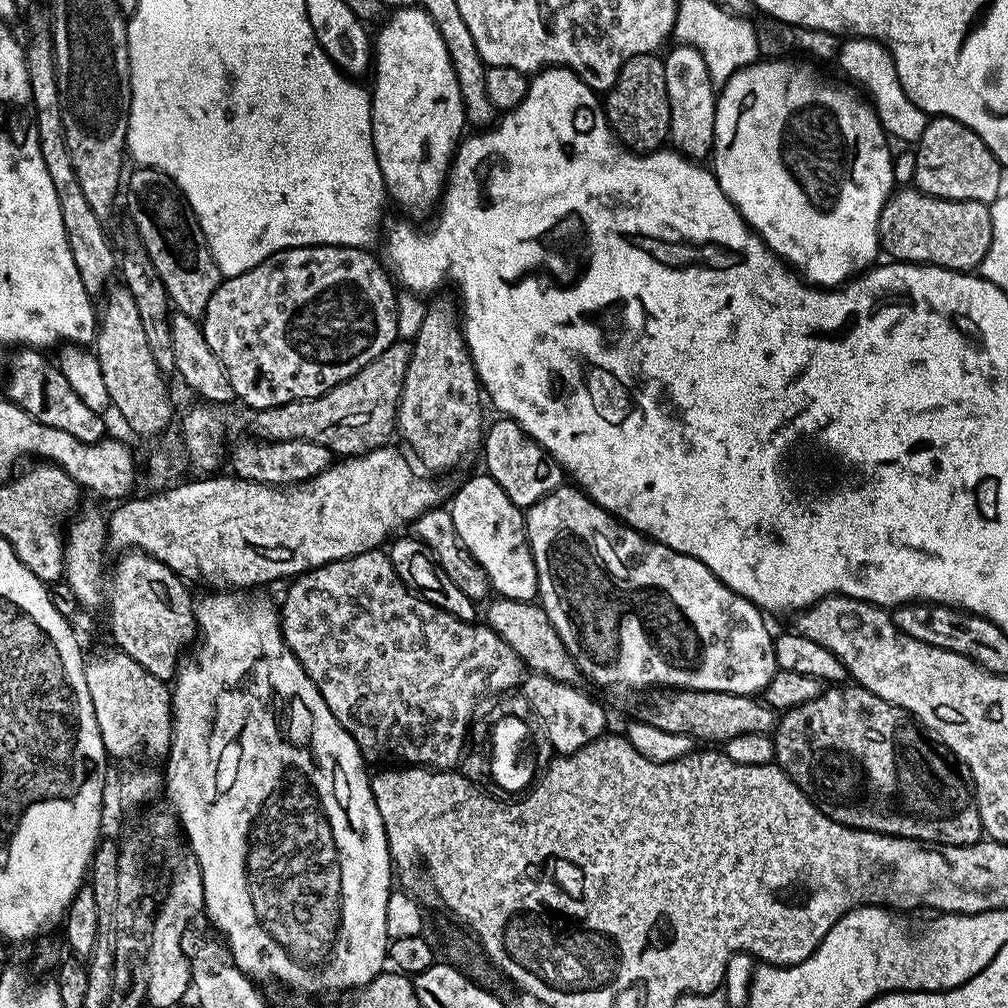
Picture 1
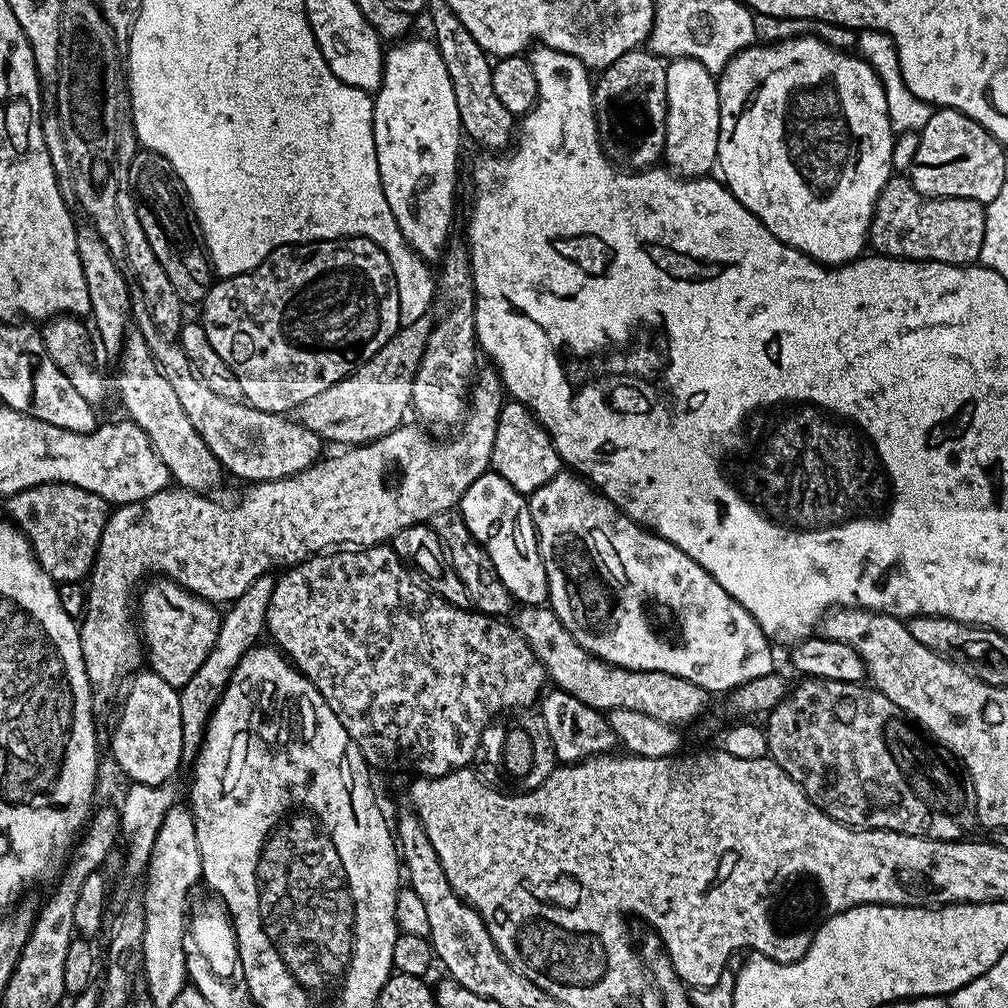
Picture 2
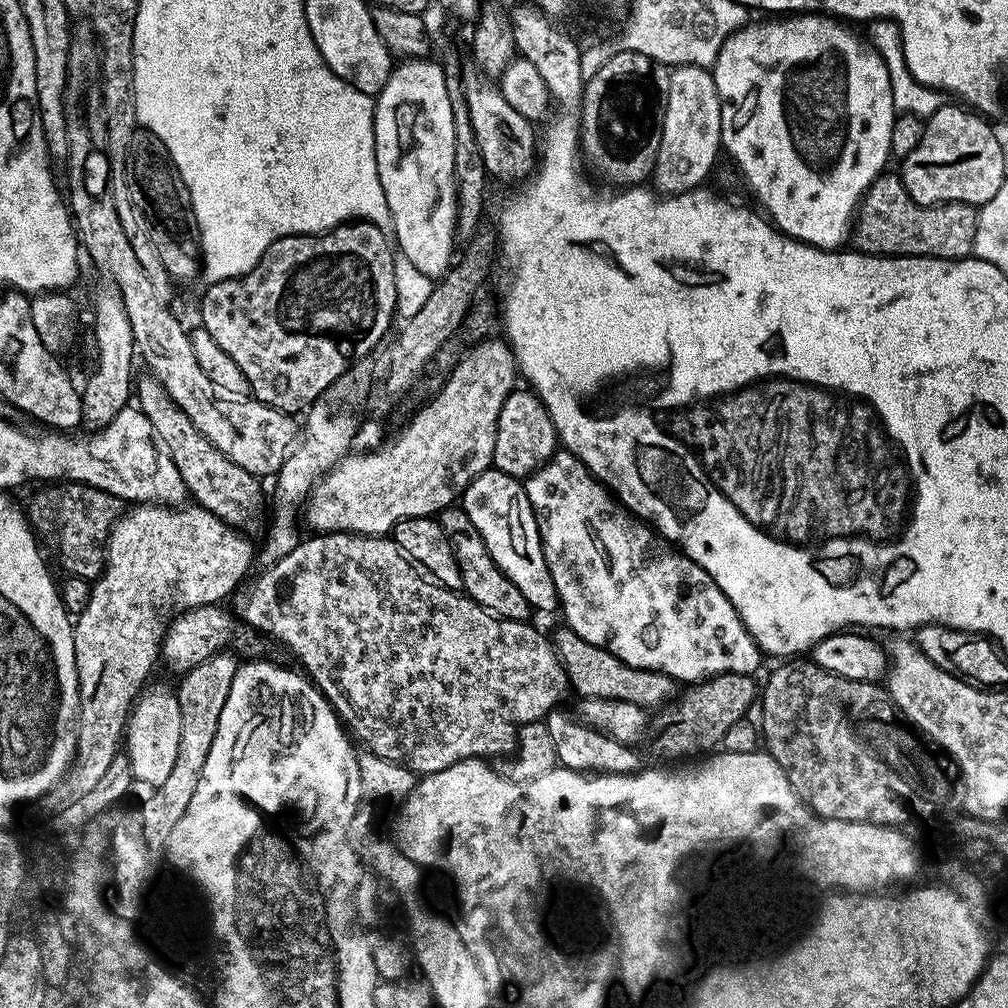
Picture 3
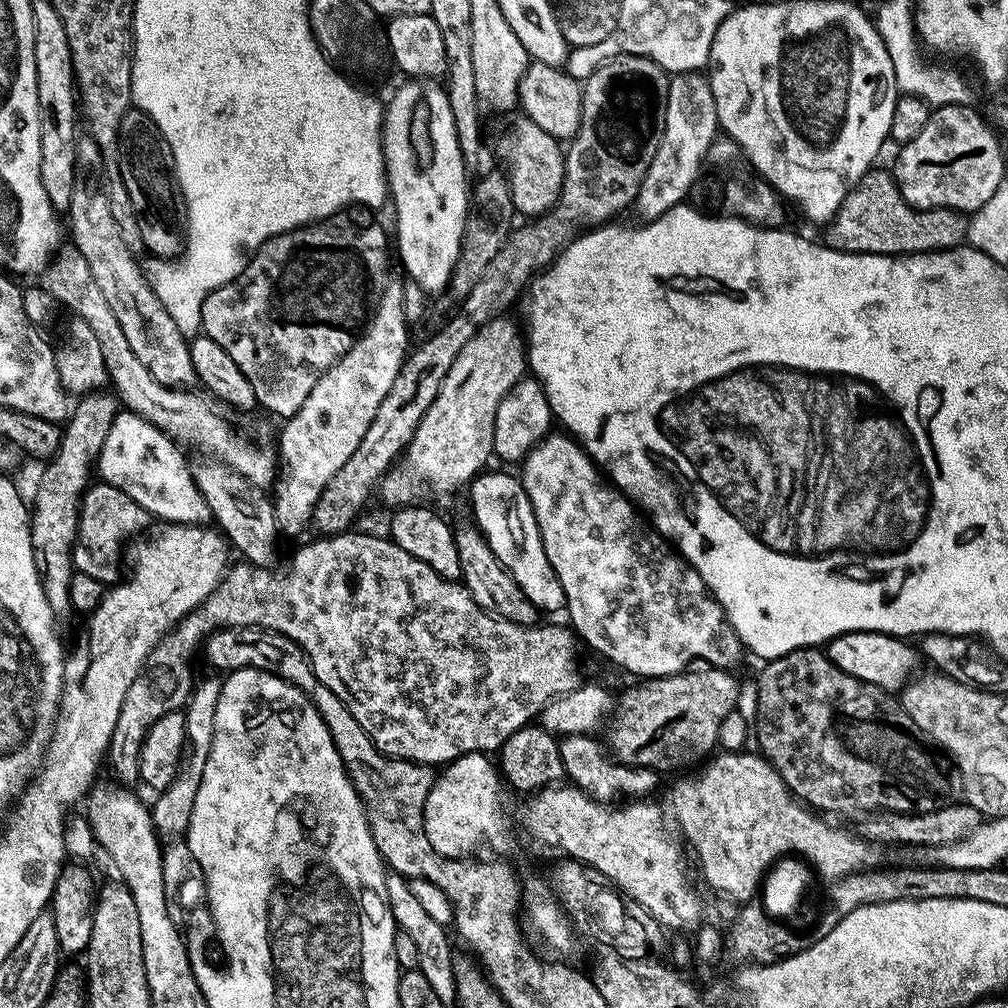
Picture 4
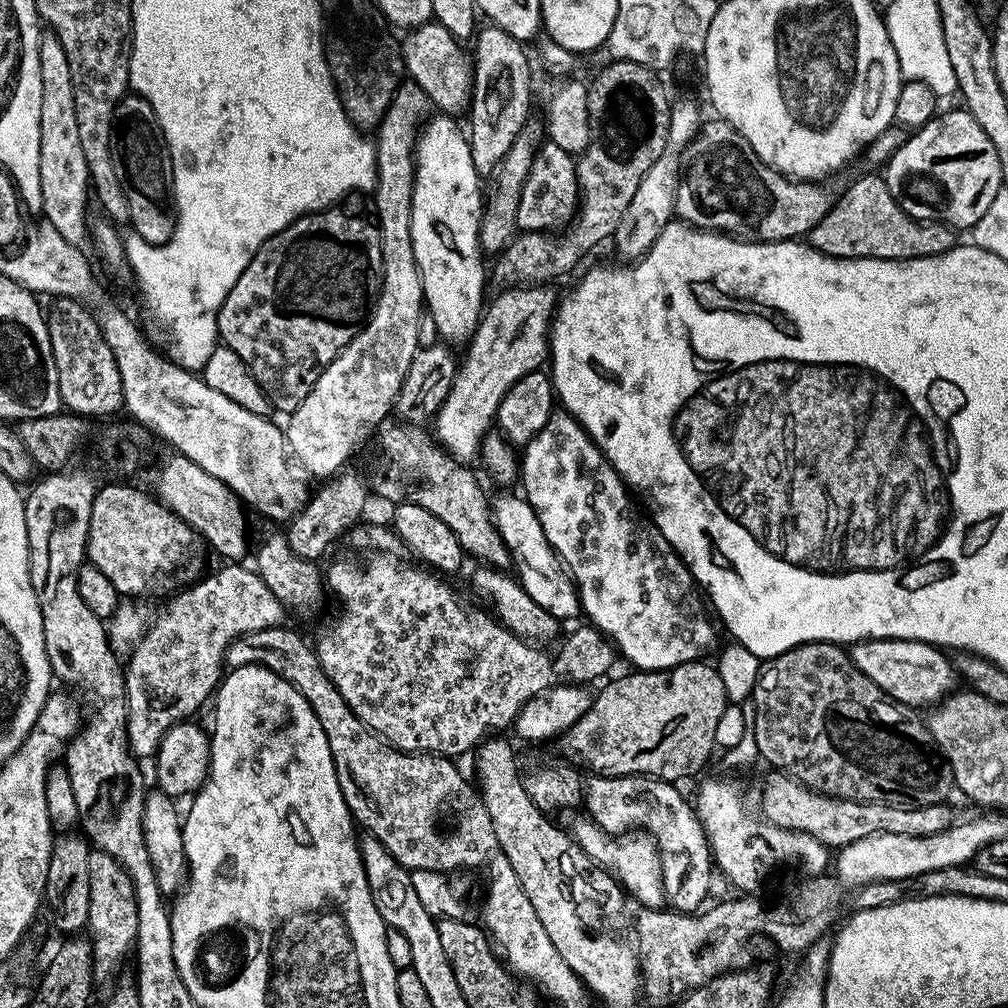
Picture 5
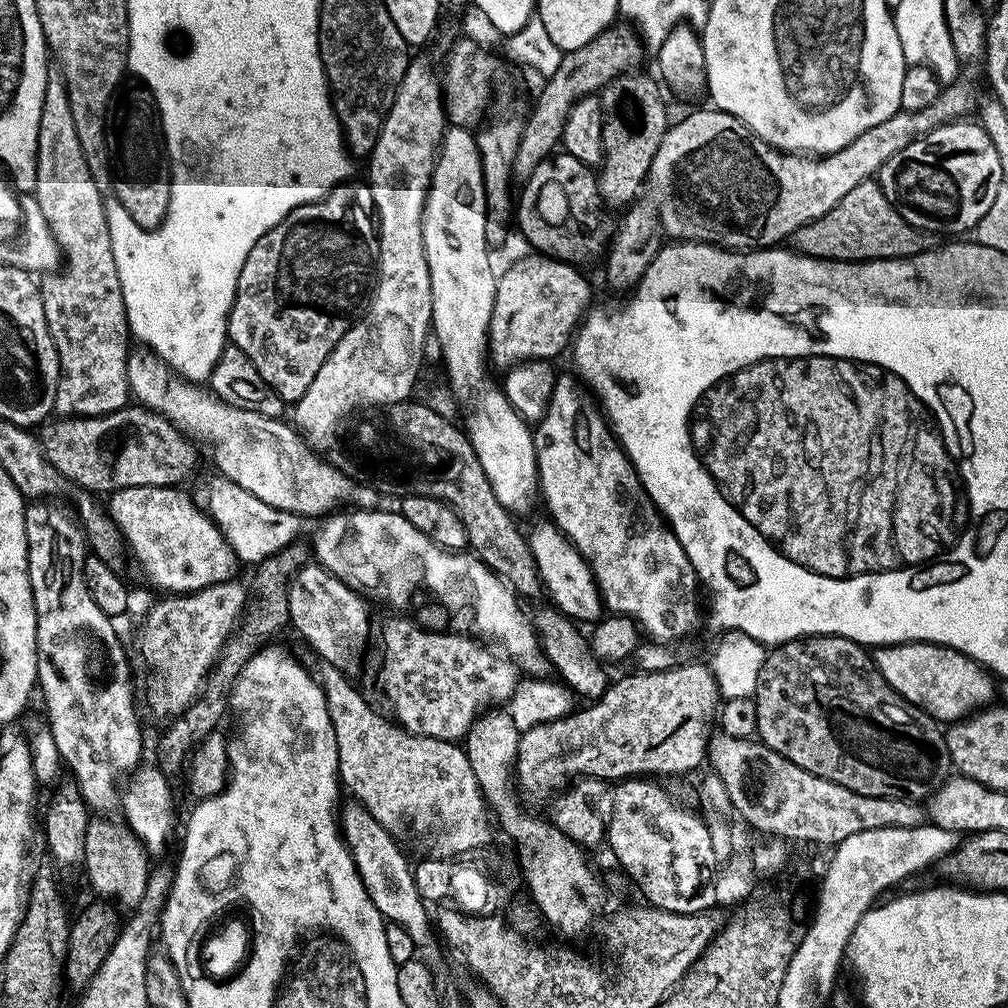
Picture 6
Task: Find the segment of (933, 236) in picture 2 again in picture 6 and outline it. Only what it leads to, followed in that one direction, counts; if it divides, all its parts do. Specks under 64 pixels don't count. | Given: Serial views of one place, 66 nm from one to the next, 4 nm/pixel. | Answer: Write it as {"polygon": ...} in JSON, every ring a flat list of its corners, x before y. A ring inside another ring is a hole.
{"polygon":[[875,179,858,182,842,202,838,202,825,216,797,230,794,244,805,256,819,260,903,260,927,252,933,247,931,235,915,228,886,198]]}

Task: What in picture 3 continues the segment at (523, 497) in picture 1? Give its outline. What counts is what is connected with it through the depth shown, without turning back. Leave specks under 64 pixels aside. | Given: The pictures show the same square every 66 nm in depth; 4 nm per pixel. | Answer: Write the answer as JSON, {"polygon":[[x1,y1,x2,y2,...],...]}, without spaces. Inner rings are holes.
{"polygon":[[517,387,502,402,498,430,494,438,492,467,517,478,527,478,545,464,558,450,556,427,540,397,527,387]]}

